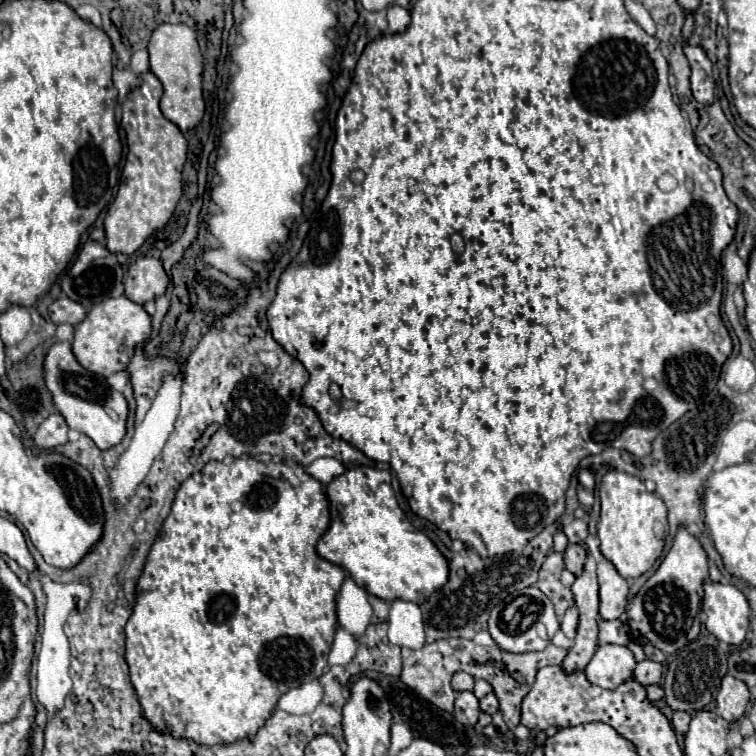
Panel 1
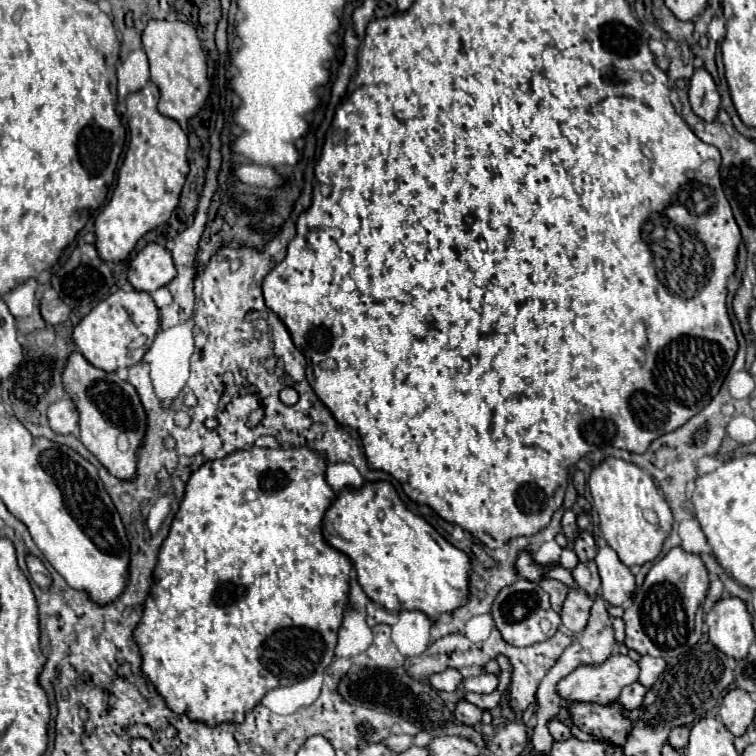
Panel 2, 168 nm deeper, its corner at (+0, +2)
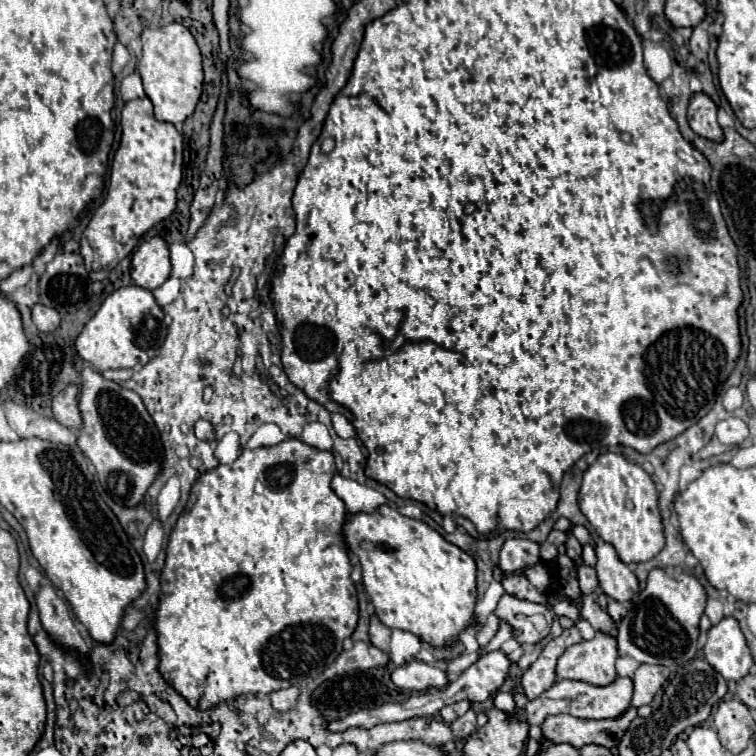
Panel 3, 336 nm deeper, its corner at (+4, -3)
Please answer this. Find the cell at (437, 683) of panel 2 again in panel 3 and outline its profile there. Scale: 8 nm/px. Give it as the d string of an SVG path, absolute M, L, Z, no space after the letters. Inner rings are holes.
M414 661L404 667L398 667L392 673L392 681L394 685L410 691L432 691L432 689L442 689L450 683L444 669L422 661Z

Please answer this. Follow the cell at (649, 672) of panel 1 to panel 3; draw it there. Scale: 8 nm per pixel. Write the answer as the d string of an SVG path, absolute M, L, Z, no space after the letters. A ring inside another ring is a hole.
M628 707L620 717L600 721L576 719L572 715L552 715L542 723L542 733L546 739L552 739L556 743L570 743L576 749L586 743L604 745L610 749L618 745L624 729L636 715L636 707Z

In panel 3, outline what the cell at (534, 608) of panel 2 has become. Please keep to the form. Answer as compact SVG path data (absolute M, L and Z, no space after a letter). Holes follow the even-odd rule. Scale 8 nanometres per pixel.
M508 593L502 595L494 613L500 621L512 627L514 639L520 645L536 645L538 641L542 641L550 633L554 619L552 611L546 605L522 601Z

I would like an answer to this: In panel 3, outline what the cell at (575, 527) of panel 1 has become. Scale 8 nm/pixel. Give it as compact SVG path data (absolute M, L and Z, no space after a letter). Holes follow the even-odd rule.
M578 563L576 565L576 575L578 575L578 583L580 583L580 589L584 593L590 593L590 591L596 591L598 589L598 577L596 577L596 571L594 567L586 565L586 563Z

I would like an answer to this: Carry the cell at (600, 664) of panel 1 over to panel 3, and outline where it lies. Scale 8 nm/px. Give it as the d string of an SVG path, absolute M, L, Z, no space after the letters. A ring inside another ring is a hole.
M616 677L610 685L598 687L590 685L584 681L556 681L548 691L544 691L540 697L534 701L528 701L526 709L518 709L514 715L516 719L526 719L530 725L542 725L548 715L560 715L568 713L572 717L580 719L608 719L608 717L618 717L628 709L632 699L632 679L630 677Z

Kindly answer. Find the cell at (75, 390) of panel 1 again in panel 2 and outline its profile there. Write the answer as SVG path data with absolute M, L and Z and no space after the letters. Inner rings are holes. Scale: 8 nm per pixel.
M74 352L64 368L62 374L64 390L74 400L78 412L80 412L80 440L82 444L100 460L100 464L118 480L132 480L136 476L136 452L140 450L140 444L144 444L144 432L146 432L146 416L142 402L138 398L138 392L132 384L126 380L120 380L116 372L104 372L96 366L92 366L80 352Z

